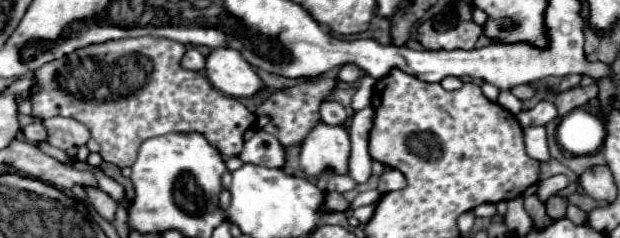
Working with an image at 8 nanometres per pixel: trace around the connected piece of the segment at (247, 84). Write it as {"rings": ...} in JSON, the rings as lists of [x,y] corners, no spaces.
{"rings":[[[216,47],[206,55],[206,77],[230,97],[252,97],[264,89],[254,67],[230,47]]]}

